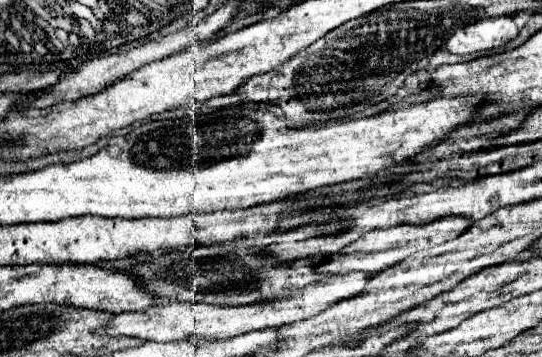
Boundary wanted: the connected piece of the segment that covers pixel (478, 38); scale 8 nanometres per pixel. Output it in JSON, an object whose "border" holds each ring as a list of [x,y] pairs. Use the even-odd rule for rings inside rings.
{"border":[[[489,17],[457,29],[453,37],[445,43],[445,49],[453,55],[491,51],[505,47],[511,39],[517,37],[517,33],[519,29],[511,17]]]}

